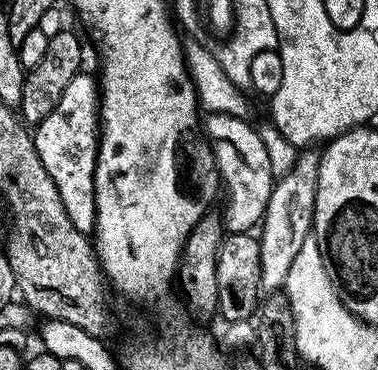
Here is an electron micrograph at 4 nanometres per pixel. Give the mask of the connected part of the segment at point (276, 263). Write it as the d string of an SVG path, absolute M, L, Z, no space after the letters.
M303 151L296 156L295 165L290 171L276 180L273 191L269 195L267 210L261 222L259 238L259 284L265 290L282 290L287 284L289 267L293 259L297 259L297 251L301 251L301 243L312 236L315 219L315 184L319 174L320 154Z

